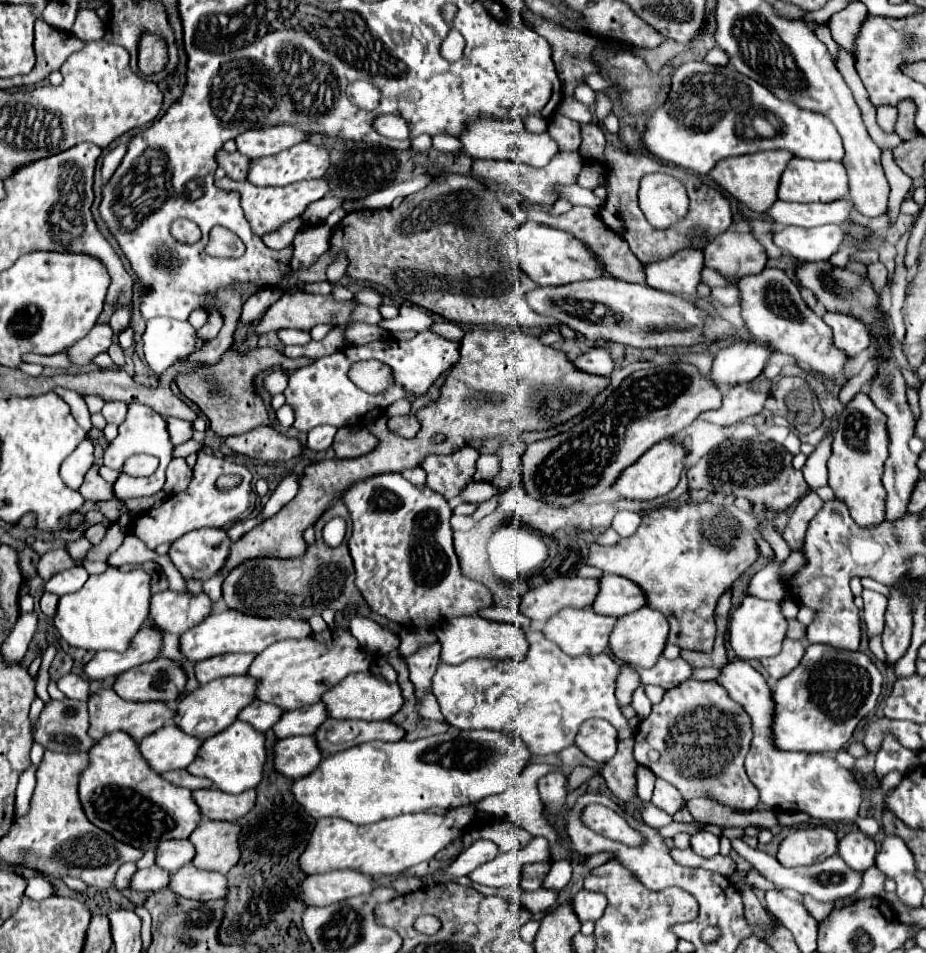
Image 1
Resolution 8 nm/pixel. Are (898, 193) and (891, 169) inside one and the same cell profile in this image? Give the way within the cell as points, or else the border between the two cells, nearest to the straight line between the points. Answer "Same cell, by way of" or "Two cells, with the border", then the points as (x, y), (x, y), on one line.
Same cell, by way of (897, 181)

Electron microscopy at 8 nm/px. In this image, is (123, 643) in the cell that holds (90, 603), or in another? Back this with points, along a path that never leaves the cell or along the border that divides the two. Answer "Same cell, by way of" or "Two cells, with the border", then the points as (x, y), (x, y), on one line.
Same cell, by way of (116, 640)

